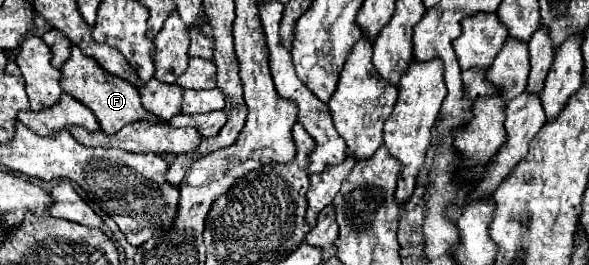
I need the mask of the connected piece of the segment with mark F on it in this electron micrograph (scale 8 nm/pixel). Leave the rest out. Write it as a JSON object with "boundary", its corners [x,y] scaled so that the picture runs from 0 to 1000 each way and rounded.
{"boundary":[[[131,174],[121,181],[121,211],[104,249],[104,332],[154,415],[161,430],[171,491],[182,506],[202,498],[212,468],[222,468],[222,460],[236,460],[236,453],[260,460],[263,453],[260,430],[246,423],[246,408],[239,400],[236,347],[226,317],[219,317],[216,302],[205,302],[199,287],[185,287],[185,272],[171,264],[168,242],[161,226],[151,226],[151,211],[144,211]]]}

